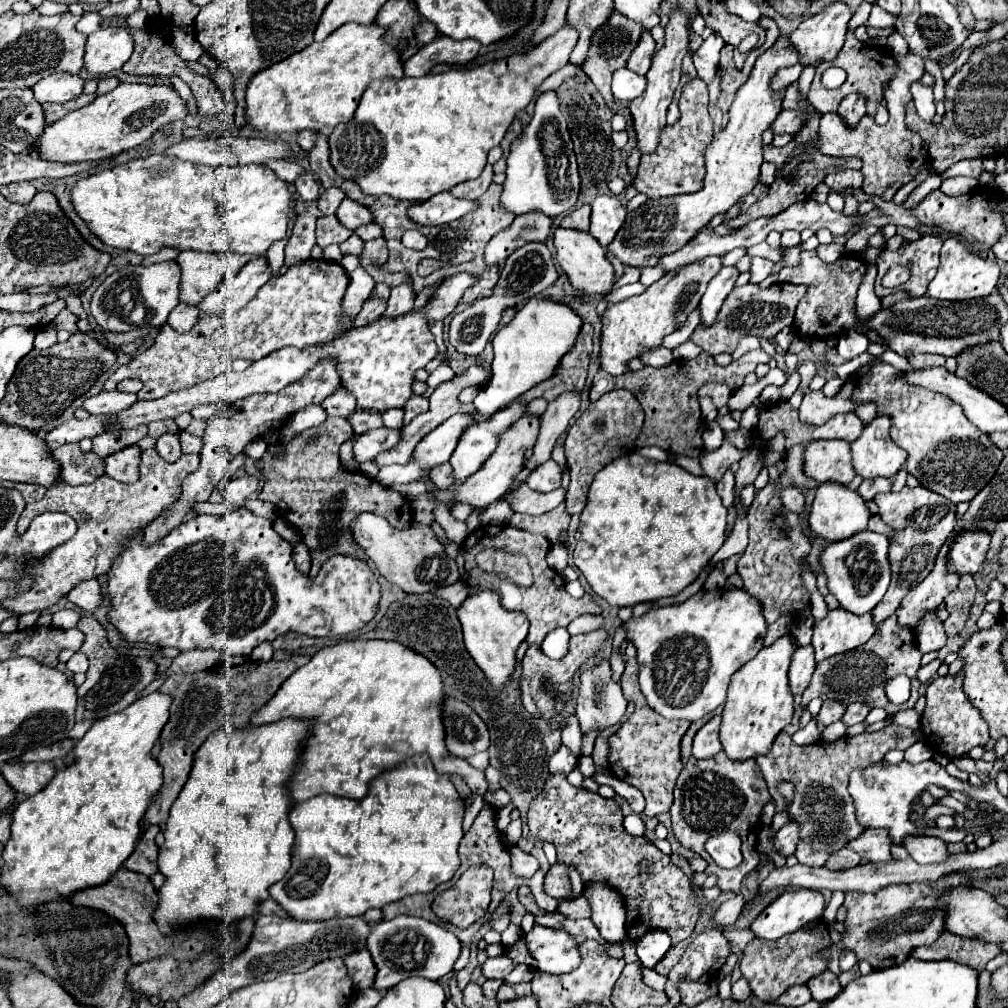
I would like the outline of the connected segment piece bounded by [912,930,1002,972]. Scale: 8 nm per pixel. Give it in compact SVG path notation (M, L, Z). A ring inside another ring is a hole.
M944 930L932 946L920 946L912 950L912 956L918 960L952 958L954 962L974 966L978 972L982 972L986 964L1000 952L1000 946L994 942L982 942L980 938L964 938Z

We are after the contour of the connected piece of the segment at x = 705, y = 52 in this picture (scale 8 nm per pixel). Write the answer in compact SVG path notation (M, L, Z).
M712 34L710 38L704 40L702 48L698 52L694 52L694 64L696 70L700 74L700 78L710 86L716 78L716 70L718 70L718 56L720 56L720 48L724 46L724 40L718 34Z

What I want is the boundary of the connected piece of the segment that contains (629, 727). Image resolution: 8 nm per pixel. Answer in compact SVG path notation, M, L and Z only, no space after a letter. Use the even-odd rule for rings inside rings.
M626 640L626 670L622 676L622 692L628 702L634 702L634 714L622 724L622 728L608 740L610 742L610 772L636 786L644 798L646 798L646 810L648 816L658 816L660 812L666 812L672 806L672 790L676 784L676 778L682 770L680 762L680 740L684 732L688 730L688 720L666 720L664 716L656 714L648 704L644 694L638 686L638 662L636 662L636 646Z

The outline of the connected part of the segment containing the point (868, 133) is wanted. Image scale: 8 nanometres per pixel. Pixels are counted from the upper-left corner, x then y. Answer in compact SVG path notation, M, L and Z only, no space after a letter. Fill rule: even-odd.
M916 54L896 58L898 72L892 78L889 86L884 90L887 102L889 120L885 125L878 125L864 116L856 126L848 126L838 112L828 112L820 120L820 150L828 156L858 156L864 162L864 184L862 190L868 194L884 194L884 200L890 200L900 186L910 182L918 168L928 162L928 156L922 152L922 138L912 132L904 118L906 118L906 104L912 100L910 84L924 74L924 60Z

